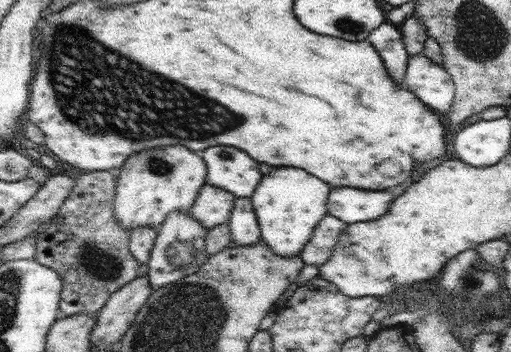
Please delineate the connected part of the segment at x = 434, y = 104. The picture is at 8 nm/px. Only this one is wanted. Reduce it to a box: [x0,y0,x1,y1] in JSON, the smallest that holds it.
[403,54,455,118]

